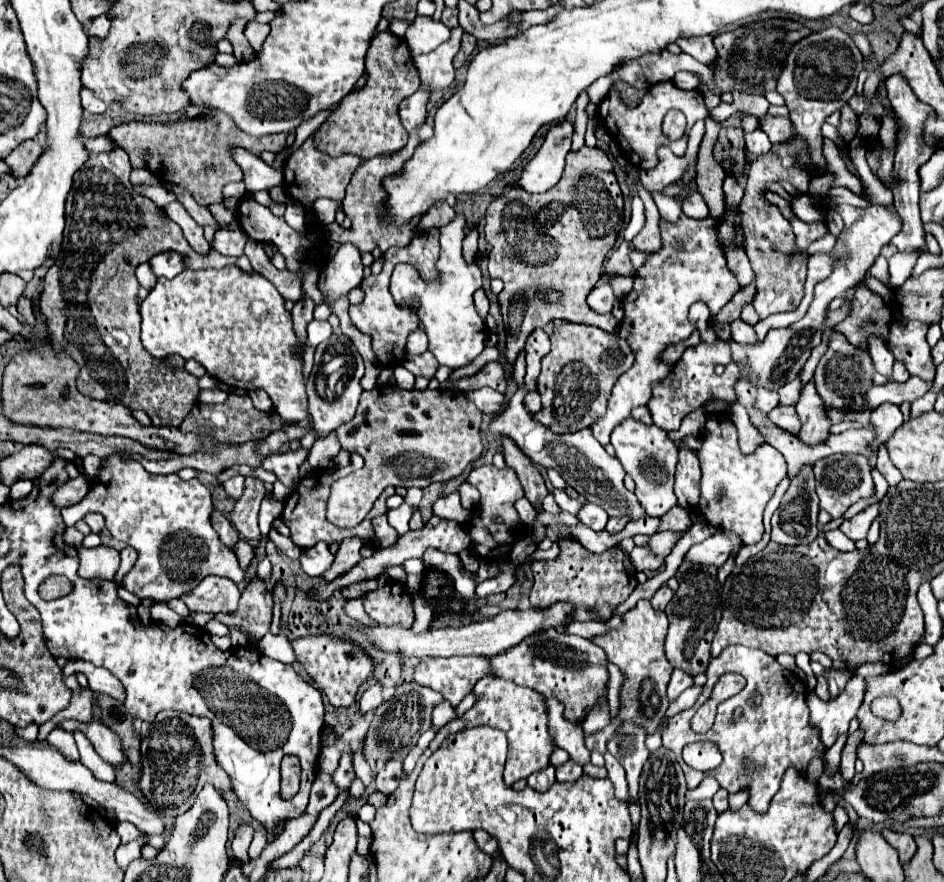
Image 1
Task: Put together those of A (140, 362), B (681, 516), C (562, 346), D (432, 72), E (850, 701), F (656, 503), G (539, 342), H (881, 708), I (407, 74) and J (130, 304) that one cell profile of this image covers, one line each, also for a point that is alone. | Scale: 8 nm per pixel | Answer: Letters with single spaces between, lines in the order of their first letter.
A J
B
C
D
E
F
G
H
I

